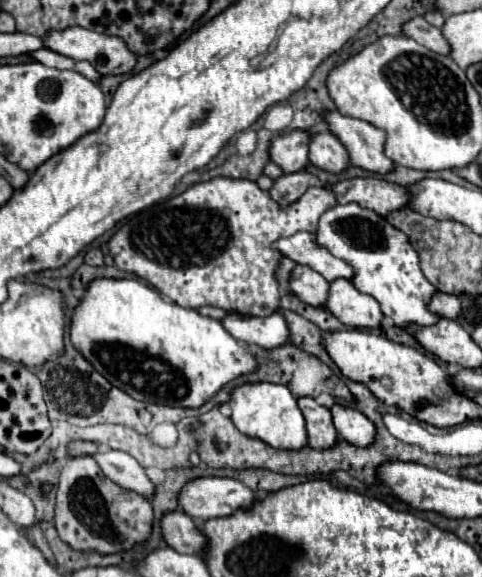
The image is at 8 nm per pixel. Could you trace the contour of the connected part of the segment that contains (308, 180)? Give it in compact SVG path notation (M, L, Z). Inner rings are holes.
M293 172L275 180L275 188L271 190L271 196L281 206L289 206L291 202L299 200L309 186L329 186L329 184L323 184L317 176L309 172Z

